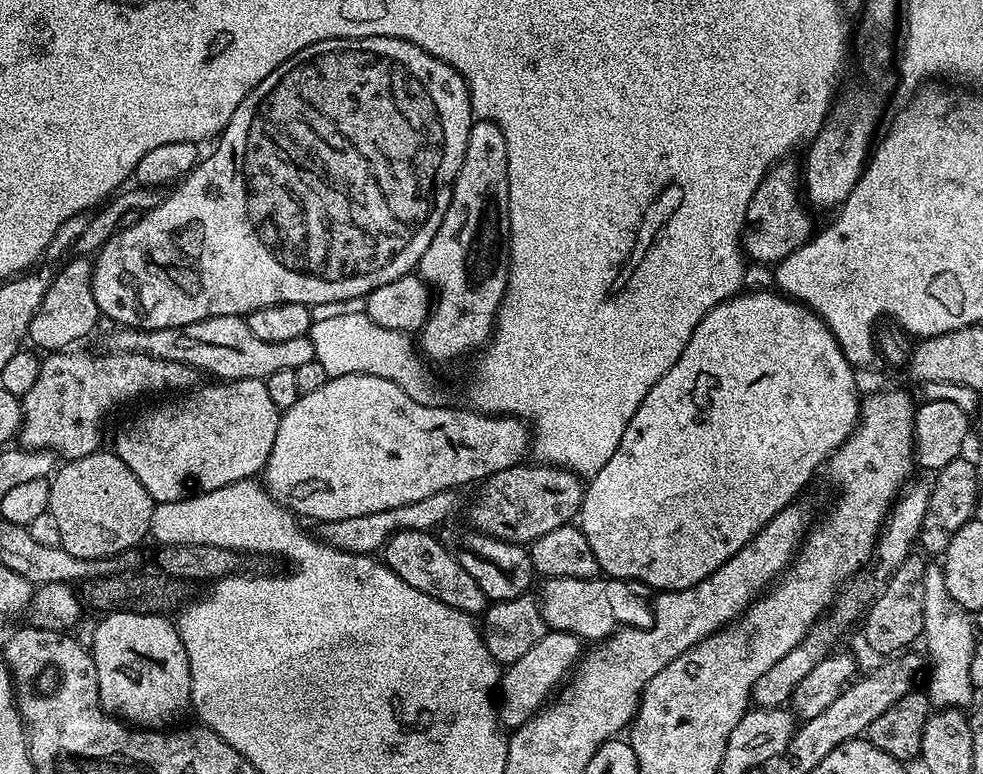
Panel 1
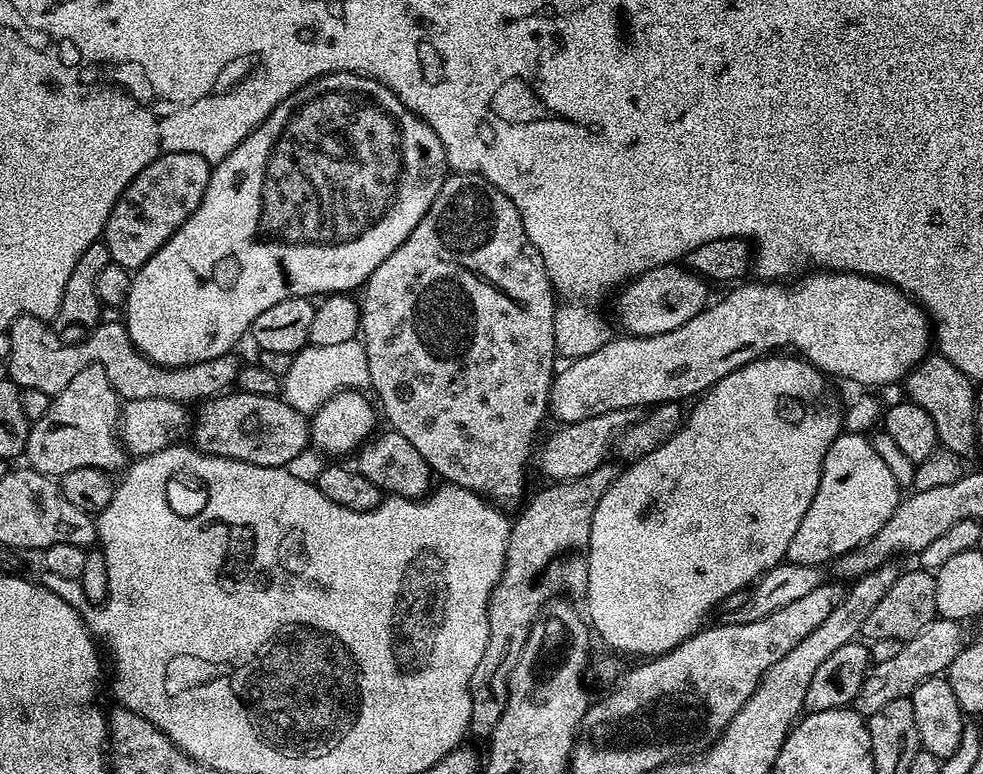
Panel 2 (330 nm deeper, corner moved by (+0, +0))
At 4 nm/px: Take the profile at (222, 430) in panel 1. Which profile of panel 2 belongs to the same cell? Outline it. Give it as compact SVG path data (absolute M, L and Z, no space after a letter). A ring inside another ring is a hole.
M229 390L221 395L214 396L210 400L205 400L199 405L200 408L197 412L194 412L194 423L190 428L190 440L195 447L199 448L201 452L206 454L214 454L215 456L221 456L222 458L234 458L238 462L246 462L247 464L253 464L254 466L266 466L267 468L282 468L291 465L291 460L296 460L304 452L304 447L307 449L310 444L310 420L307 415L299 413L298 410L294 410L294 407L288 405L284 399L281 399L279 395L263 396L262 394L246 394L239 390Z

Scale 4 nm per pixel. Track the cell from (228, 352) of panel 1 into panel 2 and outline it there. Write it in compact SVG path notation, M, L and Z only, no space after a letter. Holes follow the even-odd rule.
M19 316L7 333L8 375L21 390L33 388L36 392L48 392L47 394L61 392L63 388L70 386L70 378L74 378L74 374L90 364L97 364L102 366L102 370L106 370L106 378L110 378L121 401L166 398L188 406L191 405L191 400L203 402L229 391L235 385L236 375L242 367L241 361L236 361L235 355L229 354L210 358L206 362L194 362L190 366L164 368L153 360L148 360L137 350L123 323L101 322L83 340L61 343L61 348L52 348L52 332L48 328L51 327L43 320L33 316Z

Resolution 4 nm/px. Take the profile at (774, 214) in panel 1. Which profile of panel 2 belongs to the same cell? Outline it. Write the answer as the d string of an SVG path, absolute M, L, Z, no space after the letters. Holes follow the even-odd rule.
M679 263L663 264L646 270L641 276L633 276L627 284L619 289L620 297L616 300L616 312L620 315L620 324L630 336L657 336L670 334L678 326L686 326L710 303L708 297L709 281L703 276L689 272Z

